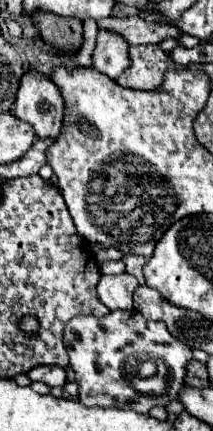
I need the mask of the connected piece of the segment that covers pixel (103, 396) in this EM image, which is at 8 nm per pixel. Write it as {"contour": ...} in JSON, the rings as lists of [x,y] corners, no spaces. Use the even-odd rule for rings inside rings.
{"contour":[[[136,309],[112,311],[104,317],[78,315],[66,325],[64,343],[84,405],[120,407],[138,413],[148,413],[156,405],[166,407],[174,401],[184,387],[186,367],[192,361],[192,347],[188,343],[172,337],[164,321],[146,319]],[[148,359],[162,359],[170,369],[170,387],[164,395],[146,395],[132,387],[132,375],[138,373],[138,365]]]}

